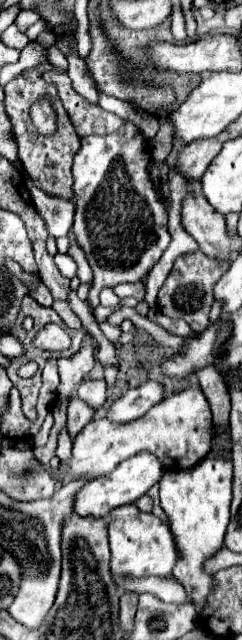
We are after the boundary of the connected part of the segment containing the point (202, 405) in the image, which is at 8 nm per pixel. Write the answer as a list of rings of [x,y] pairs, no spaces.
[[[188,386],[186,390],[164,398],[162,402],[154,404],[140,420],[128,424],[112,424],[106,416],[100,420],[92,420],[74,440],[72,458],[68,464],[60,464],[60,480],[76,480],[80,476],[100,478],[122,460],[132,458],[140,450],[154,452],[160,460],[164,460],[168,470],[182,470],[196,466],[206,452],[210,450],[210,434],[208,428],[212,424],[212,412],[206,396],[202,394],[200,386]]]

